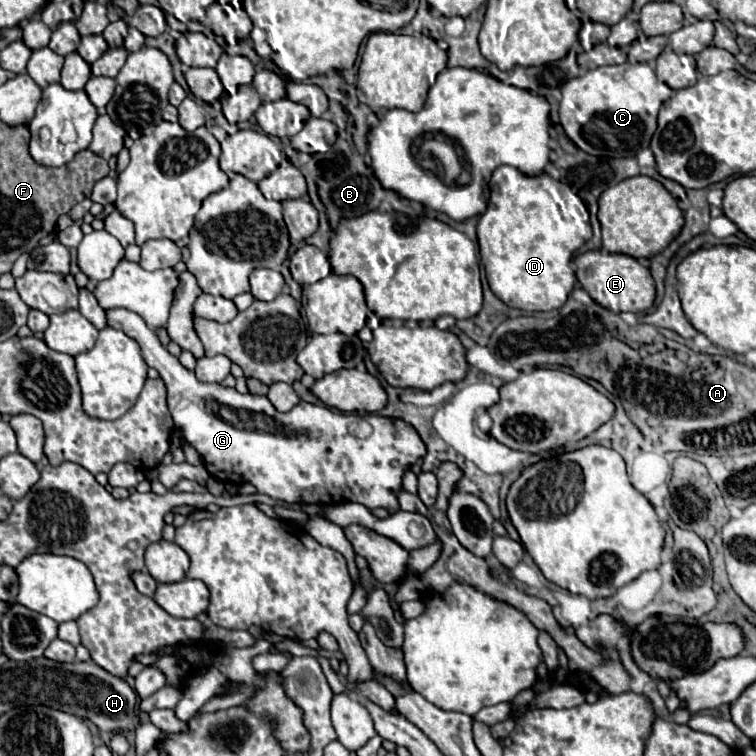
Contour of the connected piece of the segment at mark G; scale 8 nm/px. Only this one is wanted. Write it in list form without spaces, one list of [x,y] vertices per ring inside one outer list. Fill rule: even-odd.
[[[123,308],[107,310],[107,322],[111,328],[123,330],[133,338],[147,366],[161,374],[175,428],[201,454],[213,478],[235,486],[237,482],[249,482],[259,494],[287,504],[329,506],[335,502],[357,502],[369,510],[385,508],[389,514],[399,510],[397,496],[403,474],[427,452],[413,426],[379,414],[341,414],[309,402],[299,402],[285,414],[277,412],[267,396],[239,394],[235,388],[199,382],[195,372],[171,356],[157,334],[135,312]],[[355,420],[367,422],[371,434],[363,438],[355,436],[351,430]]]

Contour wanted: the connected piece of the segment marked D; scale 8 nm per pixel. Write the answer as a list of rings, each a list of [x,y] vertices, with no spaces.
[[[499,166],[491,176],[489,190],[489,206],[487,212],[481,214],[477,239],[480,265],[485,268],[491,292],[507,306],[527,312],[549,312],[561,308],[575,286],[571,258],[591,238],[591,226],[581,218],[573,194],[549,174],[525,176],[513,166]]]

